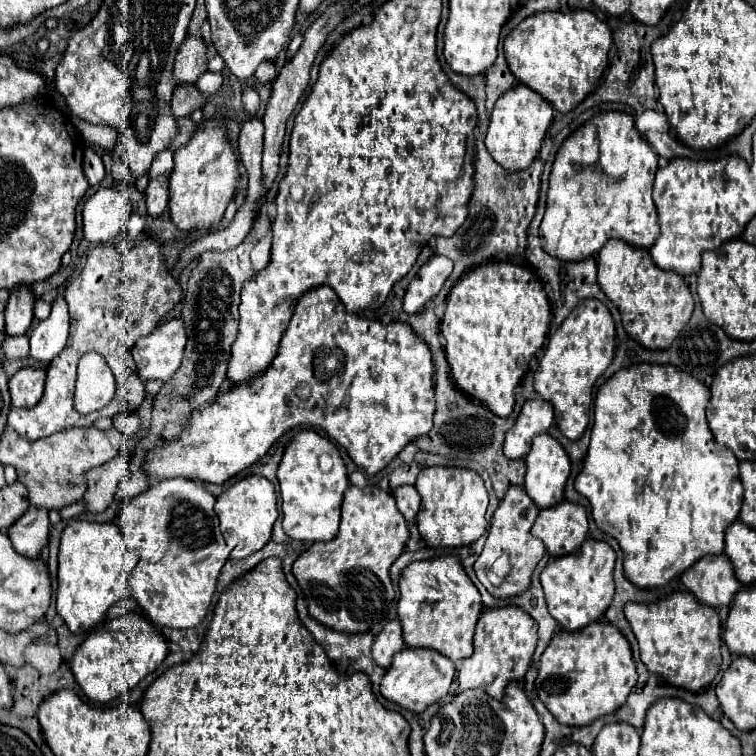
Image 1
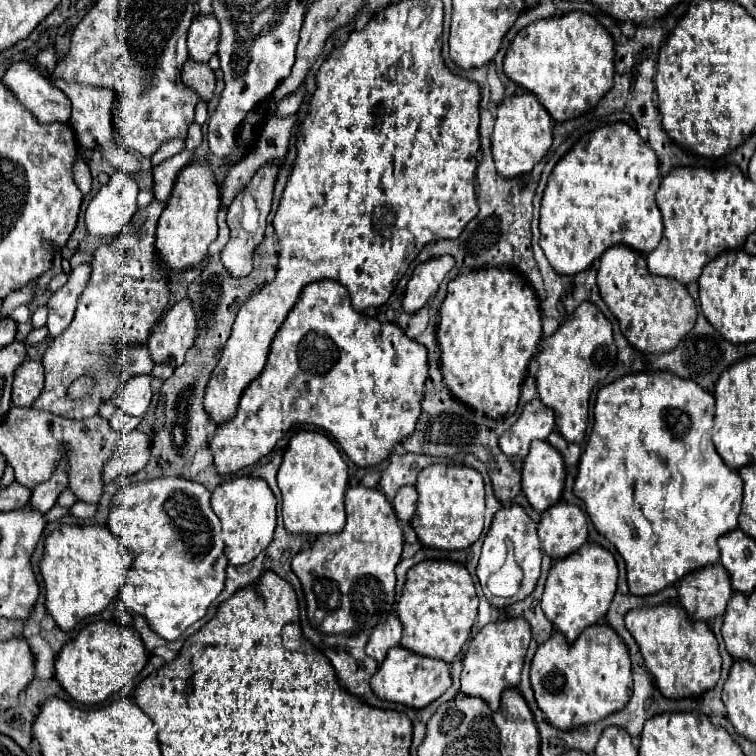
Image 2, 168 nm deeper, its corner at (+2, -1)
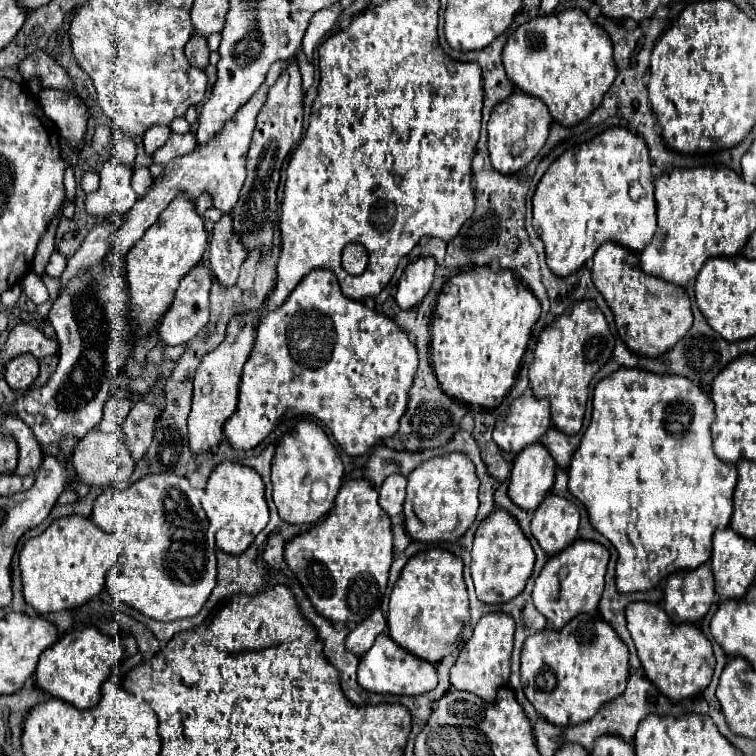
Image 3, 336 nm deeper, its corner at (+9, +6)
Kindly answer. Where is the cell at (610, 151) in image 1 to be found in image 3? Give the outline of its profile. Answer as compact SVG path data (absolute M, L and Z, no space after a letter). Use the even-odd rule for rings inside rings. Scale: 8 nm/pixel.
M610 127L592 141L568 149L552 161L532 197L532 227L544 243L546 263L552 273L566 277L578 271L606 241L624 245L634 253L640 253L650 245L656 233L652 181L652 163L646 141L624 127ZM632 181L640 181L644 187L644 195L638 201L632 201L628 195Z

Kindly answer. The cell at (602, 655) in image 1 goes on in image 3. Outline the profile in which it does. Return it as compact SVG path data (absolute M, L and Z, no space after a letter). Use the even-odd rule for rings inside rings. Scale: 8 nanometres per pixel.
M576 615L562 631L556 629L542 629L536 633L536 637L530 637L524 643L522 649L522 687L528 697L528 701L534 705L534 709L554 725L568 727L568 725L580 725L586 723L596 715L596 711L620 697L626 689L626 679L630 675L628 671L628 647L624 641L620 641L618 633L598 615Z

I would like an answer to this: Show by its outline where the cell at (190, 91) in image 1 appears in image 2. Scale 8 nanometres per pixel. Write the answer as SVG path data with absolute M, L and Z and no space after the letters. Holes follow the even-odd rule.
M187 60L183 66L181 78L189 88L193 88L201 96L201 100L205 100L205 102L211 100L213 90L215 90L215 74L209 68L209 64Z

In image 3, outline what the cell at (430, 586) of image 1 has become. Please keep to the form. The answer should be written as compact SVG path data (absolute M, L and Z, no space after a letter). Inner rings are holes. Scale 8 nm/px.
M446 549L422 551L406 563L392 589L388 611L388 635L400 647L432 663L438 663L458 647L464 625L470 621L468 591L462 569L462 559Z

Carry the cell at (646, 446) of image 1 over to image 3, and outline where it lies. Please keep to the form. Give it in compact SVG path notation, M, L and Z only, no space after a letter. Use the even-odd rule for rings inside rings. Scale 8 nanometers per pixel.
M620 367L606 379L602 379L592 397L592 419L582 435L580 447L572 455L572 463L568 469L568 489L570 493L584 503L590 515L590 523L594 529L598 529L618 551L618 565L616 565L616 589L620 593L634 593L634 591L648 591L656 587L660 581L664 581L668 575L672 575L678 569L696 569L698 565L706 563L712 553L712 533L716 529L724 529L730 525L732 517L732 495L736 487L736 467L732 463L722 463L716 459L712 451L712 437L710 437L710 423L714 421L714 405L708 393L704 393L696 383L688 381L680 375L658 375L652 371L642 371L636 367Z

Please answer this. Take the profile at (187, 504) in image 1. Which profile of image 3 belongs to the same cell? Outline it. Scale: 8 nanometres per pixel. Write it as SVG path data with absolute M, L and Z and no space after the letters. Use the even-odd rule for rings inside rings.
M156 473L144 475L128 489L108 489L94 501L92 521L108 531L116 533L124 545L124 553L120 557L122 571L110 571L106 579L106 587L114 600L122 602L146 617L162 623L178 621L196 615L206 599L210 597L216 585L216 543L214 533L208 531L208 517L202 509L204 489L194 487L186 477Z

